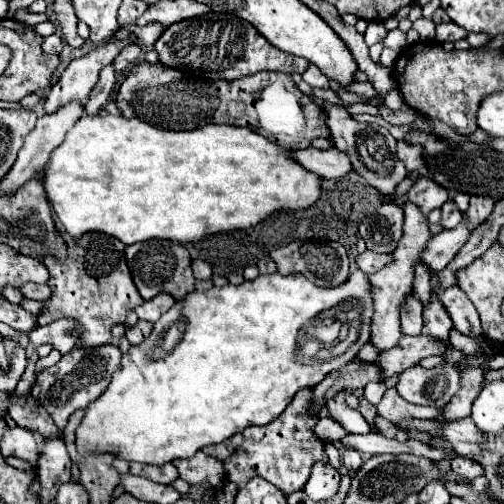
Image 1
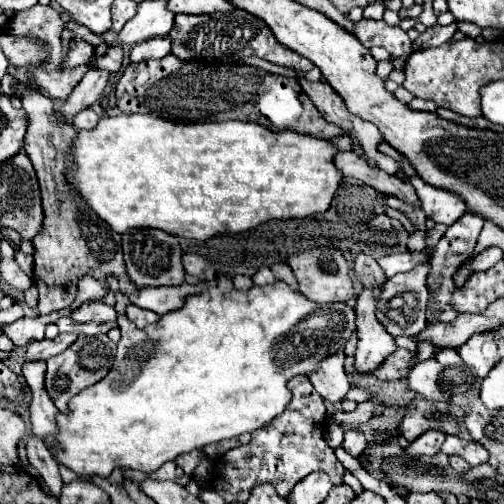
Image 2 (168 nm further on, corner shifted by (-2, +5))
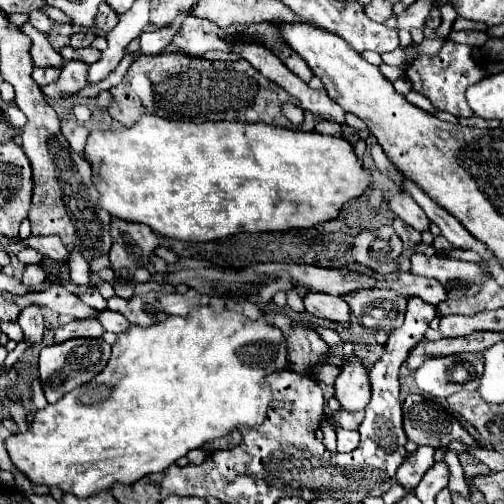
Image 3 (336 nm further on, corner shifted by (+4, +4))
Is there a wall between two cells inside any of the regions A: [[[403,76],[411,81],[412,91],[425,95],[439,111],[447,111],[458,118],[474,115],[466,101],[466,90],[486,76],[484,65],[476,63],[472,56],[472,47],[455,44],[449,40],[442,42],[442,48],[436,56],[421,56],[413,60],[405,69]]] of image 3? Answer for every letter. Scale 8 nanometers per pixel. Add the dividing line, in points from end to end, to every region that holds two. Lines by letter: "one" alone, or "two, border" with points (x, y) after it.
A: one

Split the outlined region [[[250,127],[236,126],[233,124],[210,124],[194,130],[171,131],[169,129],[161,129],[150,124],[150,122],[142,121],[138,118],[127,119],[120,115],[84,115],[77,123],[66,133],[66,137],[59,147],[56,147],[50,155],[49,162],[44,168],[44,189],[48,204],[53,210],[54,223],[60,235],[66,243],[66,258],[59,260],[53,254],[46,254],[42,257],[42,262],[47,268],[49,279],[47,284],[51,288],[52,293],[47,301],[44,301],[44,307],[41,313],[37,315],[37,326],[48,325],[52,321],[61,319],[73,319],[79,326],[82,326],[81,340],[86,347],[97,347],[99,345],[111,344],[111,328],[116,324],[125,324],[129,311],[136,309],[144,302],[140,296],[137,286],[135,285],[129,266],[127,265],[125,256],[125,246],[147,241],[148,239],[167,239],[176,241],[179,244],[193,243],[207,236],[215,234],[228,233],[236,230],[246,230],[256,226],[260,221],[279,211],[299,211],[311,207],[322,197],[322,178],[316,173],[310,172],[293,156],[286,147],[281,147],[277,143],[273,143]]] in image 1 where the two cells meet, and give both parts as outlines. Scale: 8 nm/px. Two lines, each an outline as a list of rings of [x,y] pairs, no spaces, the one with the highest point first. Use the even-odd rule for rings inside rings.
[[[97,114],[93,117],[84,115],[66,133],[61,145],[52,151],[49,162],[44,168],[43,184],[48,204],[53,210],[53,217],[62,223],[62,228],[68,233],[68,236],[75,238],[81,237],[84,233],[99,232],[119,239],[126,246],[148,239],[167,239],[179,244],[186,244],[215,234],[250,229],[260,221],[264,221],[272,213],[305,210],[317,203],[323,194],[322,178],[302,167],[290,155],[290,150],[287,150],[286,147],[281,147],[281,145],[267,140],[264,135],[255,133],[249,128],[233,124],[210,124],[194,130],[171,131],[157,128],[154,124],[138,118],[127,119],[120,115],[111,114],[104,116]]]
[[[54,220],[57,232],[66,243],[66,258],[59,260],[53,254],[46,254],[42,262],[47,268],[47,284],[52,293],[41,313],[37,315],[37,326],[48,325],[52,321],[73,319],[82,326],[81,340],[86,347],[111,344],[111,328],[125,324],[129,311],[144,302],[135,285],[125,256],[123,242],[99,232],[88,232],[81,237],[71,237],[62,228],[62,223]]]

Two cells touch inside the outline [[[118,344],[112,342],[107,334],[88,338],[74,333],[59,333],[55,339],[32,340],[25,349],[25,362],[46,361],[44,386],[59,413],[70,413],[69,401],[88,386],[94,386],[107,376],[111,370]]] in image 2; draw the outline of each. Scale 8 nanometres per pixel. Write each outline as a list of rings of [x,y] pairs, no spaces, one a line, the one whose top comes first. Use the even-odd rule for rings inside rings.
[[[59,333],[55,339],[32,340],[25,349],[25,362],[46,361],[52,356],[64,352],[71,343],[77,340],[78,334]]]
[[[107,334],[90,338],[78,335],[77,340],[72,342],[64,352],[46,360],[44,386],[55,407],[59,409],[59,413],[68,415],[70,413],[69,401],[83,389],[94,386],[107,376],[113,366],[117,347],[118,344],[112,342]]]

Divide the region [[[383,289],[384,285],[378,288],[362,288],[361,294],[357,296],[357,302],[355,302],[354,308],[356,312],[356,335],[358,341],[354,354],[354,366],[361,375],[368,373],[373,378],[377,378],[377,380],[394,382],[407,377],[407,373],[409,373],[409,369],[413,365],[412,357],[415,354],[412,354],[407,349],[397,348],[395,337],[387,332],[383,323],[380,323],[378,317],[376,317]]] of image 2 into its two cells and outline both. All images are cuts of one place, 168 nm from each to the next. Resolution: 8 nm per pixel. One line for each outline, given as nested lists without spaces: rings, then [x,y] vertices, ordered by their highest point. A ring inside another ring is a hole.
[[[384,285],[378,288],[362,288],[355,302],[357,349],[354,366],[365,375],[376,371],[380,364],[397,350],[395,337],[380,323],[376,313]]]
[[[397,348],[390,356],[387,356],[387,359],[379,365],[376,371],[370,373],[370,376],[383,382],[404,379],[413,365],[412,357],[414,356],[415,354],[407,349]]]

